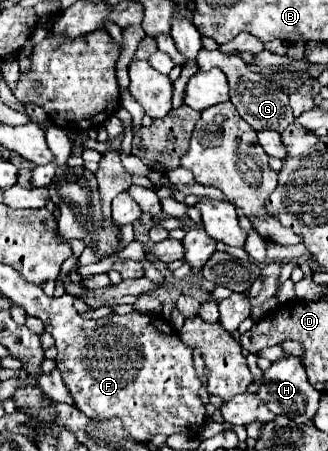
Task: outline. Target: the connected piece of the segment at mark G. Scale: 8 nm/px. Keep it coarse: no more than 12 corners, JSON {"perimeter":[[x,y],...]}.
{"perimeter":[[201,49],[199,69],[227,75],[233,105],[255,131],[295,119],[289,97],[239,55]]}

